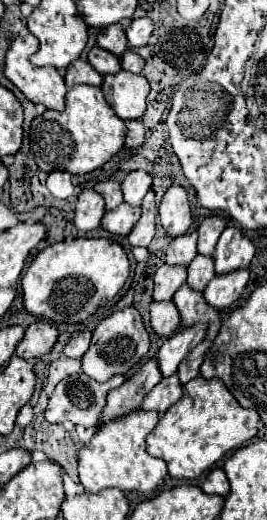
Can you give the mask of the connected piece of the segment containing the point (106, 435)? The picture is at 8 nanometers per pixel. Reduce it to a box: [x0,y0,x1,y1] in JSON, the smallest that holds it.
[79,410,167,494]

